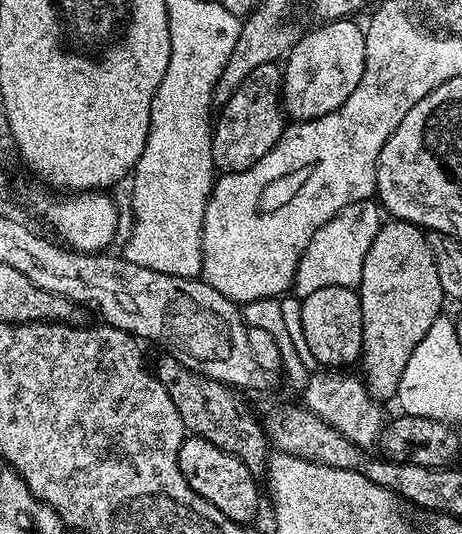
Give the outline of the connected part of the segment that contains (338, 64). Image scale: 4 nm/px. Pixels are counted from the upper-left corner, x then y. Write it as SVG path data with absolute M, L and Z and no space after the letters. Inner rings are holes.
M337 18L335 22L324 22L315 25L315 30L303 33L294 43L290 53L284 59L282 71L282 108L287 119L294 122L307 122L320 116L328 116L328 112L336 112L348 96L360 84L360 76L364 76L364 48L366 47L366 31L357 26L350 18Z

